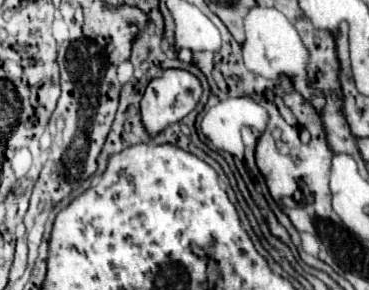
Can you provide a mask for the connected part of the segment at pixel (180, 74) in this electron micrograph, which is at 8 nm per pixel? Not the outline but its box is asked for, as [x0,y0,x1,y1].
[140,69,203,135]

